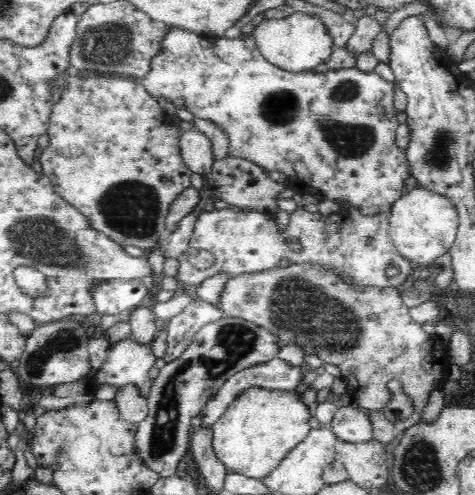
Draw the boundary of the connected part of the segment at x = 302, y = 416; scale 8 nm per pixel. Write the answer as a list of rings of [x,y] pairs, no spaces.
[[[259,386],[242,389],[224,407],[222,414],[213,422],[213,449],[216,456],[230,470],[247,477],[264,479],[278,464],[278,461],[296,446],[311,429],[308,423],[313,412],[302,401],[302,389],[299,390],[268,390]]]

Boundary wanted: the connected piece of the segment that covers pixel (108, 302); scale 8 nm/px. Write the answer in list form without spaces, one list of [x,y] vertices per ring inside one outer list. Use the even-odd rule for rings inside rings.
[[[108,280],[107,283],[100,284],[92,292],[92,303],[95,312],[98,314],[119,314],[122,310],[132,310],[144,300],[148,290],[142,286],[140,280]]]

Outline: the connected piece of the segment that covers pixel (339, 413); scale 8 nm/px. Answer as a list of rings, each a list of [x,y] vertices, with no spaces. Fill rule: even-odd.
[[[350,405],[338,407],[328,426],[344,442],[366,442],[373,439],[369,418],[362,409]]]

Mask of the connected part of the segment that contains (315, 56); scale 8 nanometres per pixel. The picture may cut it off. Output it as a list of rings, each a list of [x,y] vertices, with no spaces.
[[[300,10],[290,12],[284,18],[265,17],[247,32],[257,52],[260,52],[267,62],[292,72],[304,72],[314,69],[318,64],[326,63],[336,48],[323,17],[315,12]]]

